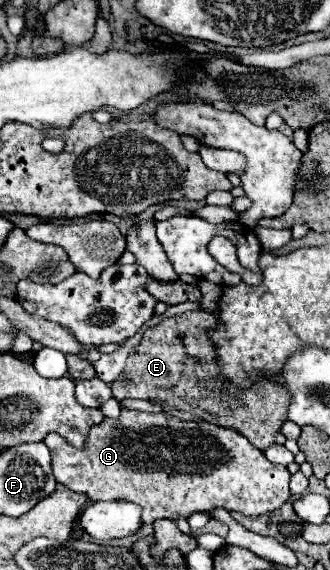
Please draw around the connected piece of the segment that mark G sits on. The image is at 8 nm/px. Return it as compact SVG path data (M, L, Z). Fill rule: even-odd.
M123 408L119 420L105 418L91 428L83 450L73 448L59 434L47 434L43 442L51 452L51 468L59 484L87 494L93 502L125 500L139 504L143 508L141 520L147 524L175 514L211 514L217 506L243 516L263 516L281 508L291 496L291 474L285 466L269 462L239 432L209 422L179 422L163 412L149 414Z

